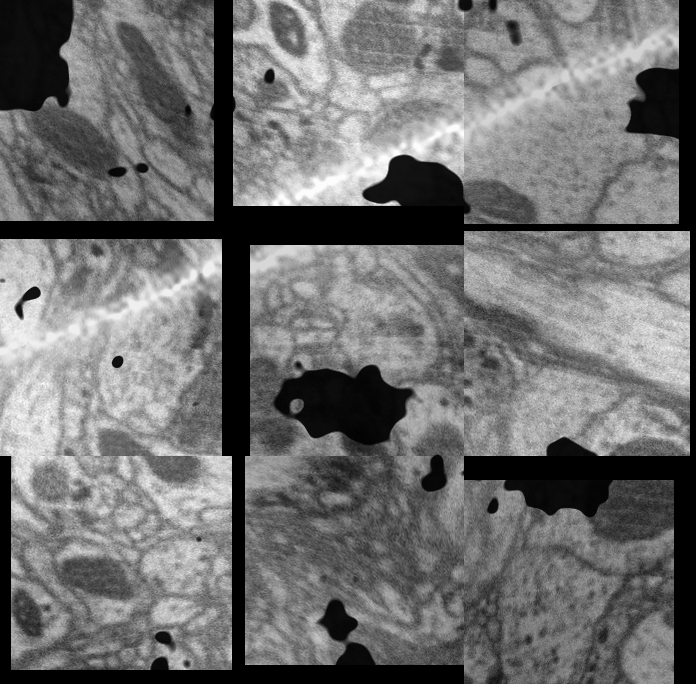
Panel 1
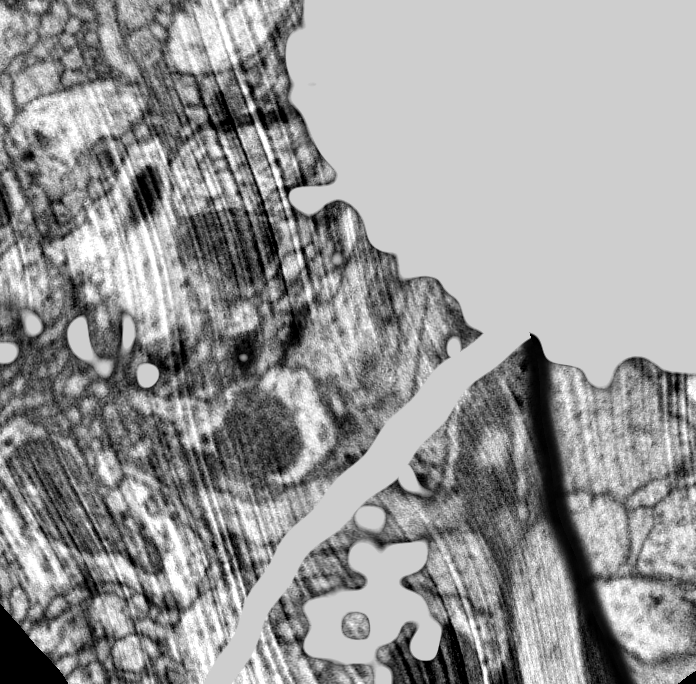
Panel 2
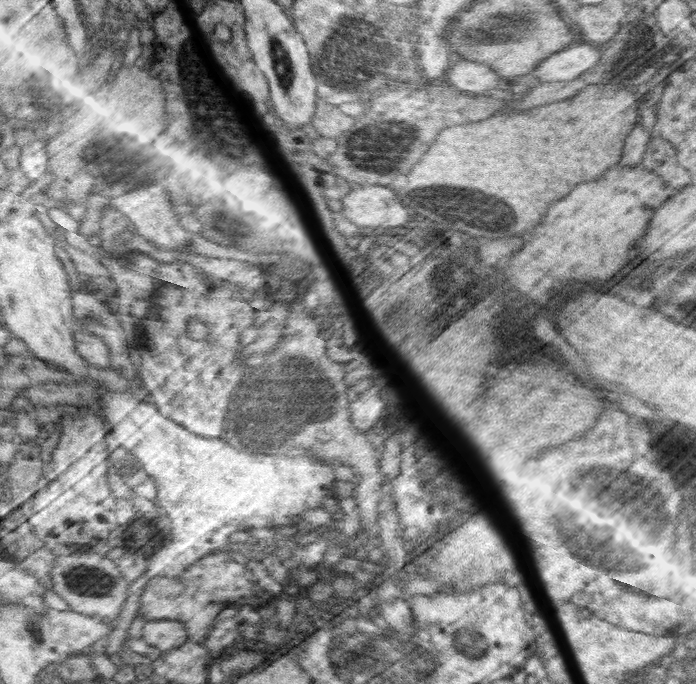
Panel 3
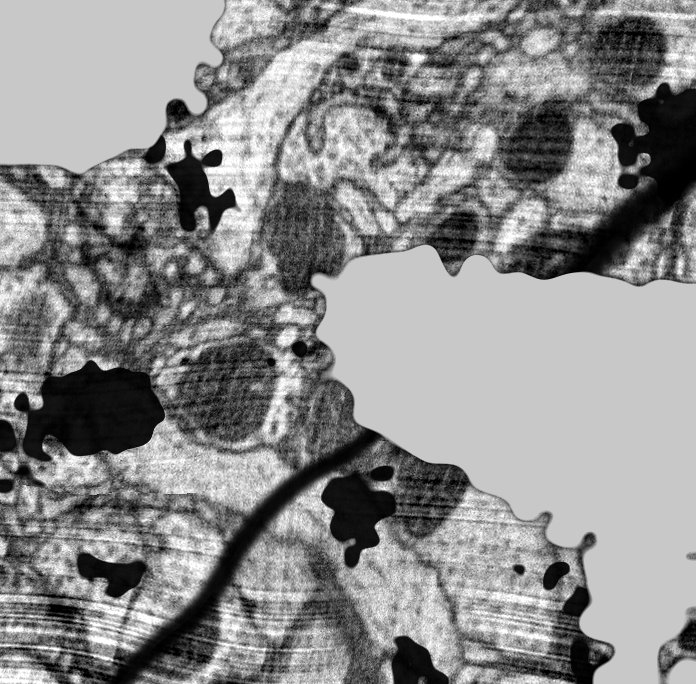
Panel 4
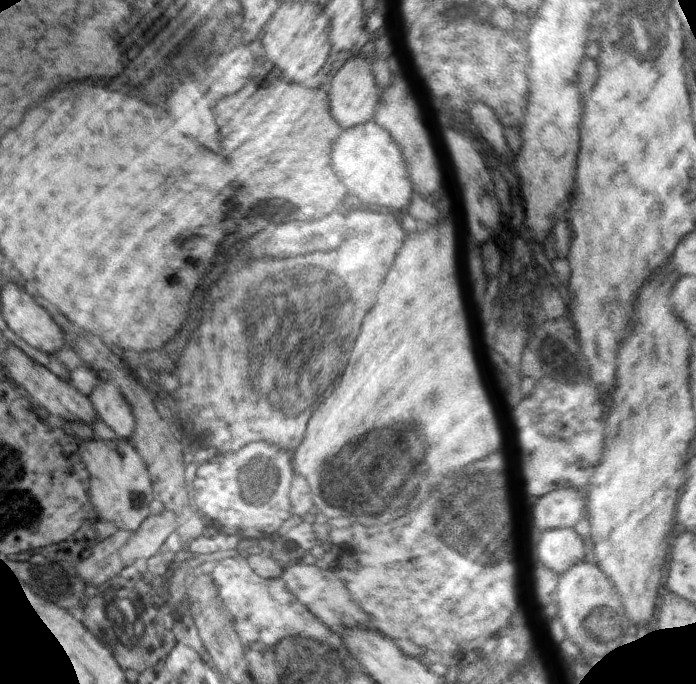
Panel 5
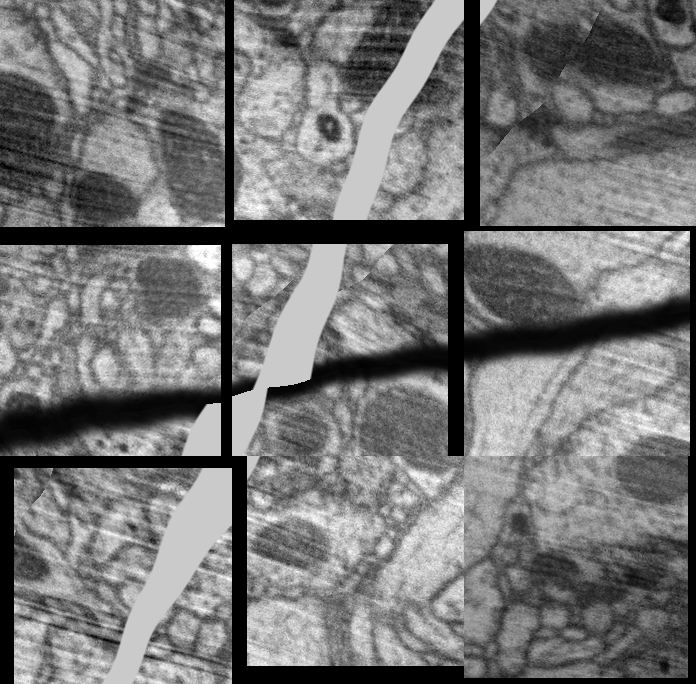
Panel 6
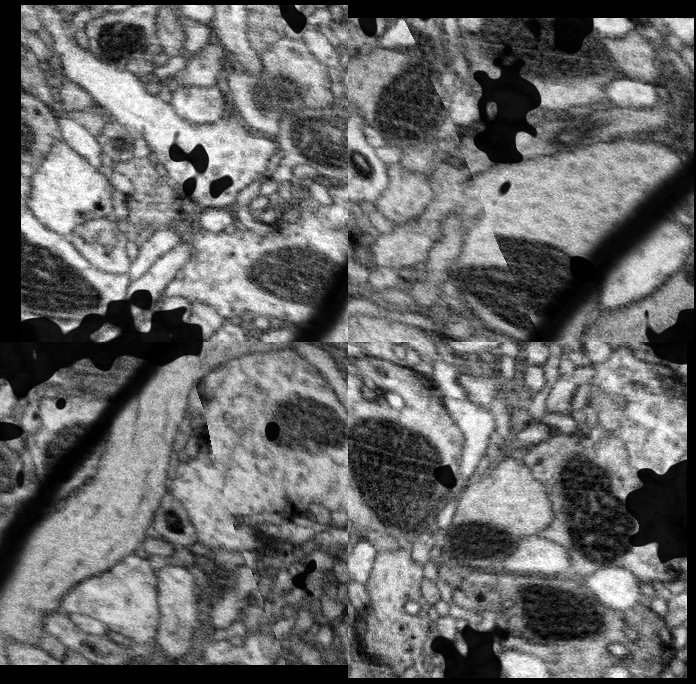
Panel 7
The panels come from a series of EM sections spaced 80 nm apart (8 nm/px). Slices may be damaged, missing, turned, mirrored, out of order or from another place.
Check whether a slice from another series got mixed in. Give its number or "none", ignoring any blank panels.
5

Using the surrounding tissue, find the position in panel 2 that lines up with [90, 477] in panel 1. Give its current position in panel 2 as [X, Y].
[74, 168]

